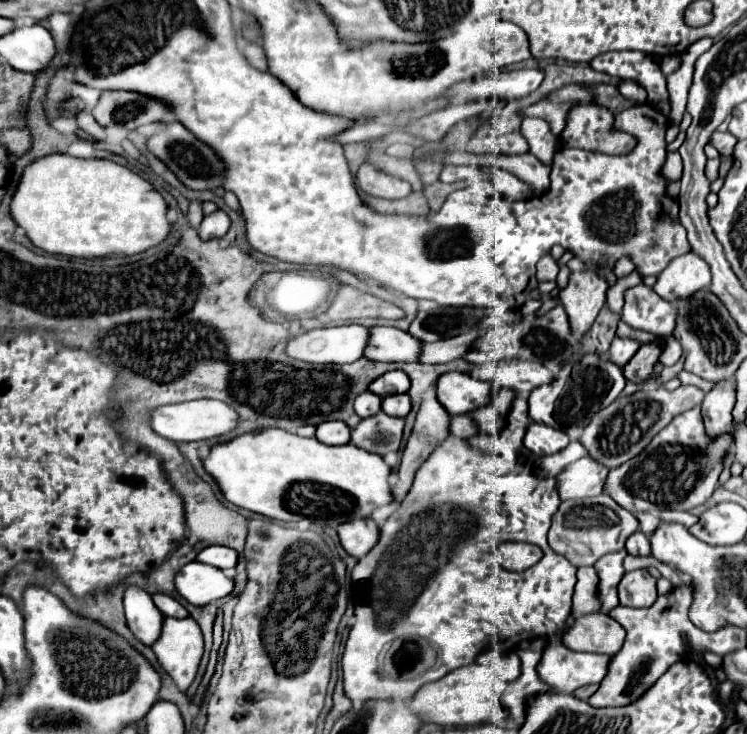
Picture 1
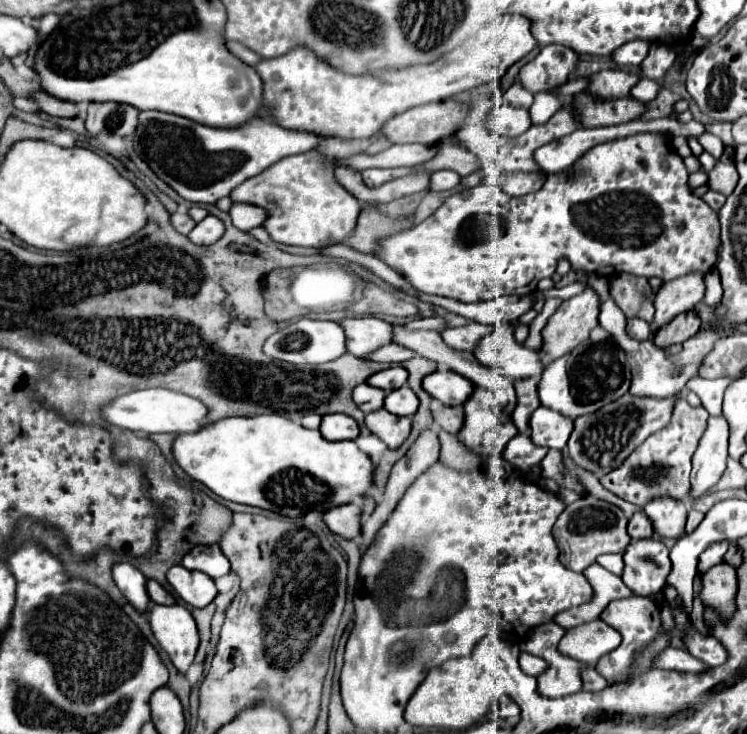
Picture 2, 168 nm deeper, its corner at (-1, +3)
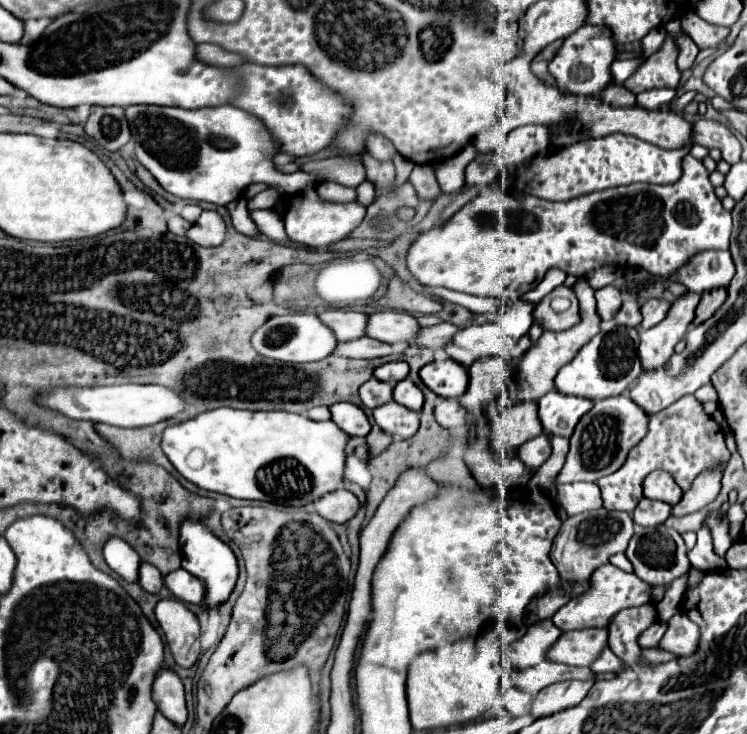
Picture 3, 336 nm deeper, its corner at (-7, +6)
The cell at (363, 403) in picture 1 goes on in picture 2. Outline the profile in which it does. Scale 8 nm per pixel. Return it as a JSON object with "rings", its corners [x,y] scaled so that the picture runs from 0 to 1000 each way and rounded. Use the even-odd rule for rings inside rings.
{"rings":[[[485,522],[474,530],[474,549],[487,560],[487,563],[495,563],[495,560],[503,560],[514,552],[514,541],[517,541],[517,533],[511,530],[503,530],[503,527],[495,527],[493,522]]]}

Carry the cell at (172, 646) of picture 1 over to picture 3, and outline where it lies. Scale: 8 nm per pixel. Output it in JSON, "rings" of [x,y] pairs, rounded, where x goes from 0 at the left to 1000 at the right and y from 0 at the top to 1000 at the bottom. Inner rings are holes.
{"rings":[[[217,815],[209,823],[209,845],[222,866],[238,907],[257,910],[268,894],[268,850],[241,817]]]}

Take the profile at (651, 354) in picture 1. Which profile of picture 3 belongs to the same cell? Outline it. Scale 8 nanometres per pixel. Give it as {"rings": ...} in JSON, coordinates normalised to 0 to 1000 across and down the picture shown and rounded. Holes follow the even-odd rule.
{"rings":[[[959,392],[953,398],[942,398],[940,401],[940,409],[937,409],[934,420],[932,420],[932,431],[926,436],[926,444],[934,444],[934,441],[945,439],[969,414],[972,403],[975,403],[972,401],[972,392]]]}

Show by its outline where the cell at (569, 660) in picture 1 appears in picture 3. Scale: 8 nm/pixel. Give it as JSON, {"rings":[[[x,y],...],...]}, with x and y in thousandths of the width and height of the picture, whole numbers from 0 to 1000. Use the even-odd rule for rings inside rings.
{"rings":[[[755,926],[736,932],[718,946],[710,970],[715,978],[723,978],[750,970],[755,965],[766,965],[784,951],[790,935],[793,929],[779,929],[779,926]]]}

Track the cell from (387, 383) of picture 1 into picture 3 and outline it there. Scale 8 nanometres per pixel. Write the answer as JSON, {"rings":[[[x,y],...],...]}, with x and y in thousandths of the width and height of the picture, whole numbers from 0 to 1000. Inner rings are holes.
{"rings":[[[519,493],[509,501],[503,501],[501,507],[501,515],[511,518],[511,520],[522,520],[522,523],[533,523],[535,518],[541,518],[549,507],[549,499],[544,493]]]}

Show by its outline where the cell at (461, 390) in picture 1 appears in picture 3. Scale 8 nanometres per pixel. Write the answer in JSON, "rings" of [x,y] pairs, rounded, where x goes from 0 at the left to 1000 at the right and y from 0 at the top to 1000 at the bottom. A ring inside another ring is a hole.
{"rings":[[[610,490],[578,493],[562,504],[565,520],[592,542],[616,542],[627,529],[627,507]]]}

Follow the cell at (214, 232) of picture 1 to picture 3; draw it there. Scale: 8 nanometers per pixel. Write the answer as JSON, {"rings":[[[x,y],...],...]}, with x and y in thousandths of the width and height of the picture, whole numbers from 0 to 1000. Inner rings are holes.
{"rings":[[[276,286],[265,297],[265,302],[249,316],[249,324],[254,324],[260,332],[268,335],[295,335],[303,322],[303,305],[292,289]]]}

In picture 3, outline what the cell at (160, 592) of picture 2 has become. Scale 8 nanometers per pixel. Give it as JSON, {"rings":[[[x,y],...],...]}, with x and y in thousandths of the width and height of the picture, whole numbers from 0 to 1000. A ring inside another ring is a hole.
{"rings":[[[190,766],[190,771],[187,771],[187,798],[201,809],[214,809],[214,804],[220,801],[220,790],[217,790],[214,777],[203,768]]]}

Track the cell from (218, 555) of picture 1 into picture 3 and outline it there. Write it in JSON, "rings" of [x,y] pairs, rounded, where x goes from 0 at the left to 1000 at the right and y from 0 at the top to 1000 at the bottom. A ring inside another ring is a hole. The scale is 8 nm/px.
{"rings":[[[257,708],[241,717],[241,744],[244,744],[244,774],[276,796],[273,823],[276,826],[297,823],[313,804],[319,787],[319,768],[313,752],[295,733],[289,733],[270,711],[257,711]]]}

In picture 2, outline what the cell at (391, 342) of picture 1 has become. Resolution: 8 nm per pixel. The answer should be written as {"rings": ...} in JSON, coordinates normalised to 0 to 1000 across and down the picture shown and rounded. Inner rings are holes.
{"rings":[[[503,432],[455,435],[452,443],[458,443],[461,448],[466,481],[477,486],[493,484],[501,475],[525,465],[525,443]]]}

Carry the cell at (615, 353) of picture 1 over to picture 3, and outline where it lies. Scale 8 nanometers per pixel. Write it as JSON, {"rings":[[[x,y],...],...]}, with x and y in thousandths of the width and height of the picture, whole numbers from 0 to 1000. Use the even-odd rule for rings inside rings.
{"rings":[[[889,406],[889,409],[867,409],[862,417],[859,417],[859,447],[867,450],[873,444],[878,444],[894,425],[900,409]]]}

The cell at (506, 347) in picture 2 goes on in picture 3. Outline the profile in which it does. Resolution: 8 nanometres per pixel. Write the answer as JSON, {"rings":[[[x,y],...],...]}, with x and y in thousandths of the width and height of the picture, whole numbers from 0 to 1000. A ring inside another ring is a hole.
{"rings":[[[653,439],[645,444],[635,441],[635,444],[616,450],[605,460],[605,469],[600,469],[600,474],[594,474],[594,477],[605,490],[610,490],[627,501],[632,493],[637,493],[643,488],[677,485],[680,477],[691,469],[693,469],[693,463],[675,455],[675,450],[667,441]]]}

